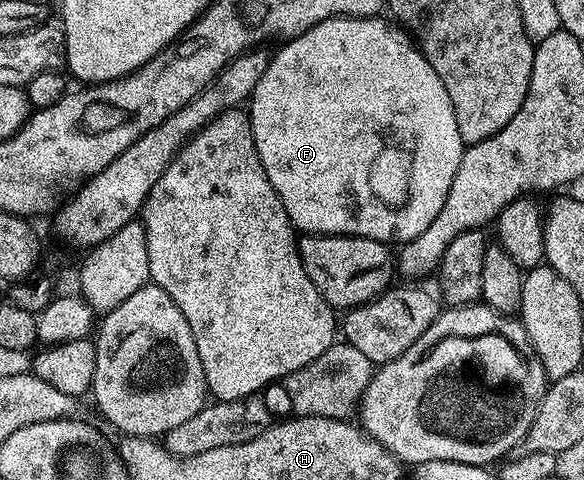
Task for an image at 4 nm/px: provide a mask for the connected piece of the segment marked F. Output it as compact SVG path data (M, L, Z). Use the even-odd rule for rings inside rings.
M340 16L312 26L295 40L285 41L279 47L282 49L269 57L260 82L250 95L248 115L256 142L256 154L260 154L264 174L268 174L268 182L272 182L276 194L280 194L280 202L284 202L284 210L299 233L363 236L369 240L380 240L387 246L407 244L412 238L424 234L436 214L440 214L440 206L444 206L444 198L448 198L448 190L452 190L452 178L456 178L456 170L460 170L464 145L456 126L456 114L452 114L448 90L444 90L444 82L440 82L440 74L432 70L428 58L422 56L417 43L397 23L382 19Z

